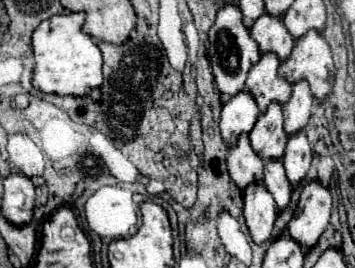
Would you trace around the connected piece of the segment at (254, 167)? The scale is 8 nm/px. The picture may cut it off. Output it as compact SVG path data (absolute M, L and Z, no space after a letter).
M240 134L236 146L232 146L228 152L226 164L230 178L236 182L240 190L244 190L250 182L258 182L264 178L262 176L264 158L252 150L248 134Z

